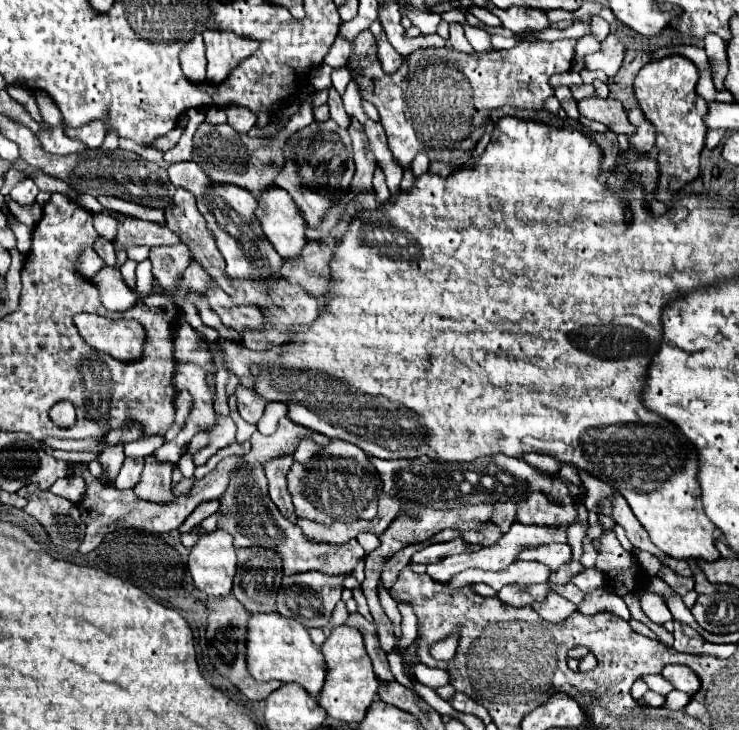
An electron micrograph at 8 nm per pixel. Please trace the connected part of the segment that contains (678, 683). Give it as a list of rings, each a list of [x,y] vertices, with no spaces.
[[[671,664],[665,666],[661,672],[677,690],[693,696],[699,690],[699,678],[697,674],[689,668],[689,666],[681,666],[681,664]]]

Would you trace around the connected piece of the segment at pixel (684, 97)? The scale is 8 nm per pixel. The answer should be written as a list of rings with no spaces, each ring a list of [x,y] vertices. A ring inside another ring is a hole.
[[[671,54],[645,64],[635,76],[635,100],[645,118],[655,126],[655,148],[659,150],[659,174],[661,184],[673,190],[681,190],[687,182],[699,176],[699,154],[705,146],[705,114],[709,104],[697,96],[695,84],[699,70],[689,58]]]

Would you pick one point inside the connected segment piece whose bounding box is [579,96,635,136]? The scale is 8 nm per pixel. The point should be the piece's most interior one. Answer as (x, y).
(608, 111)

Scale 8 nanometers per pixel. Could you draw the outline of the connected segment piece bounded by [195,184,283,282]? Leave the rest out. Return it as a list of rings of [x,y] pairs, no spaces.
[[[211,184],[209,190],[195,200],[213,238],[217,240],[219,252],[227,262],[227,274],[231,278],[237,278],[237,280],[255,278],[255,280],[267,280],[267,282],[281,278],[283,258],[263,236],[259,220],[253,214],[253,210],[257,208],[257,202],[247,190],[241,190],[239,186],[231,186],[231,184]]]

